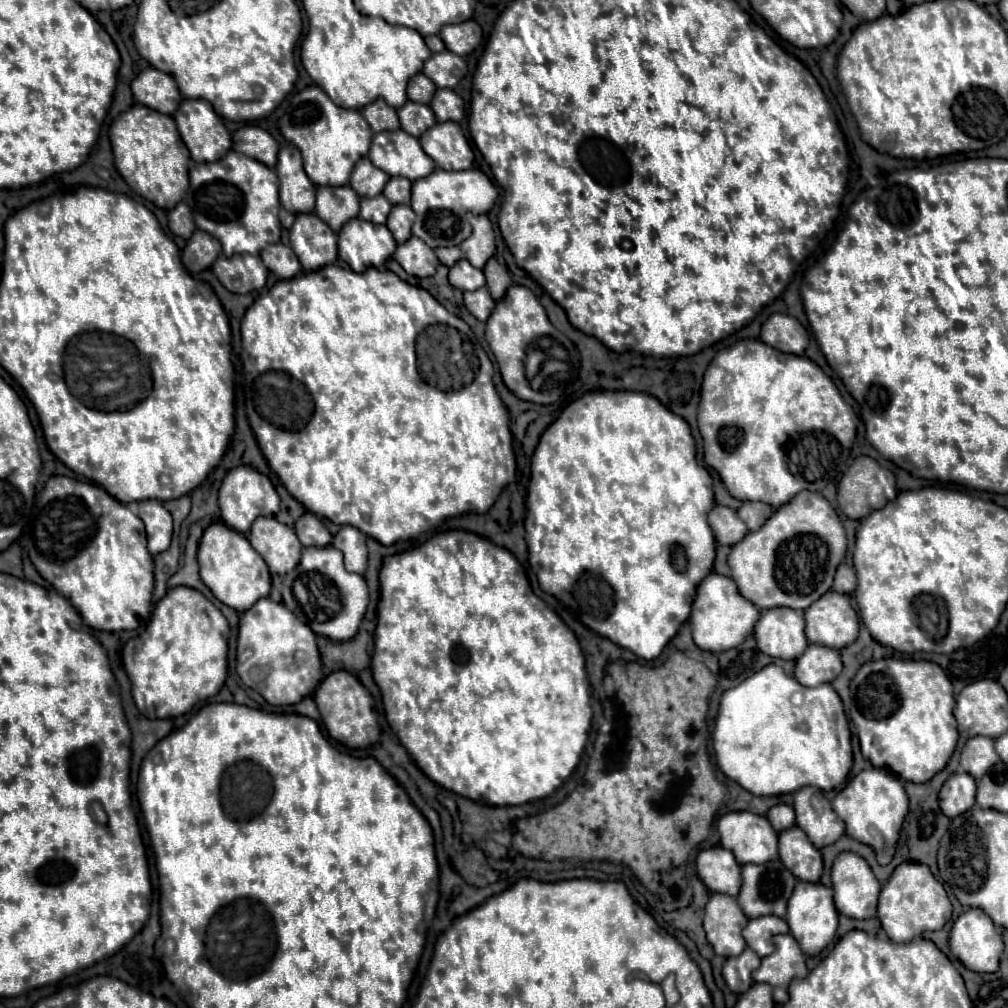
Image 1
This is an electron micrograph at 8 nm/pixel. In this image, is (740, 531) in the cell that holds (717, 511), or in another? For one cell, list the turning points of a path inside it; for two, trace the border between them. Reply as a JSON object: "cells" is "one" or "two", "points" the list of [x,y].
{"cells":"one","points":[[729,519]]}

